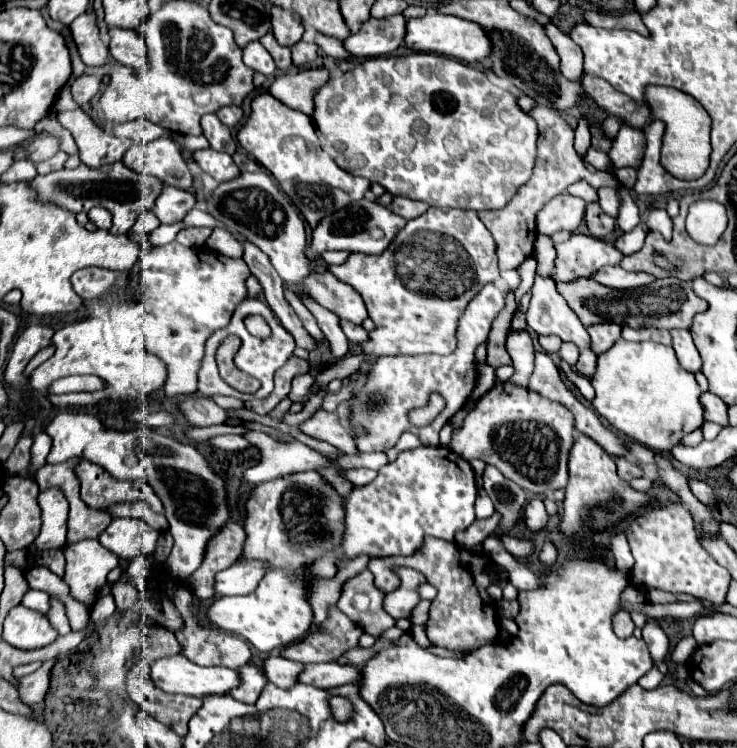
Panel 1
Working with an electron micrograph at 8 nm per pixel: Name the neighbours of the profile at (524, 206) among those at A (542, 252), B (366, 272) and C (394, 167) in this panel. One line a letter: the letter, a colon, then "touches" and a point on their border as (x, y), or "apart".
A: touches (533, 244)
B: touches (492, 236)
C: touches (533, 167)

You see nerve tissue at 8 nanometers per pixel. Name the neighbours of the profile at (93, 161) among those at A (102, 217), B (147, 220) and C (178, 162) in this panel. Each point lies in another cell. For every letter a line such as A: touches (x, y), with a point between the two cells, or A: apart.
A: apart
B: apart
C: touches (125, 152)

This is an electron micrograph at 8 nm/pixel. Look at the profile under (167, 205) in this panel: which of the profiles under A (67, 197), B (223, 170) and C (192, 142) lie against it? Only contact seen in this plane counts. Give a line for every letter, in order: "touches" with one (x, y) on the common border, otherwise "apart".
A: touches (158, 197)
B: apart
C: apart

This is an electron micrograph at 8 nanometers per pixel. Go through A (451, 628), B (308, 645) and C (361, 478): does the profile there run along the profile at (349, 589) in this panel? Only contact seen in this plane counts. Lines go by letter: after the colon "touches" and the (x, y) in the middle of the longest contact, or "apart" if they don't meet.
A: touches (373, 581)
B: touches (349, 618)
C: apart

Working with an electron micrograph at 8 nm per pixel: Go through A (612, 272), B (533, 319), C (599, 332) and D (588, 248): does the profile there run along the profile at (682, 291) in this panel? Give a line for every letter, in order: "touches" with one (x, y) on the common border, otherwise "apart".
A: touches (621, 288)
B: touches (569, 306)
C: touches (605, 322)
D: touches (574, 279)

